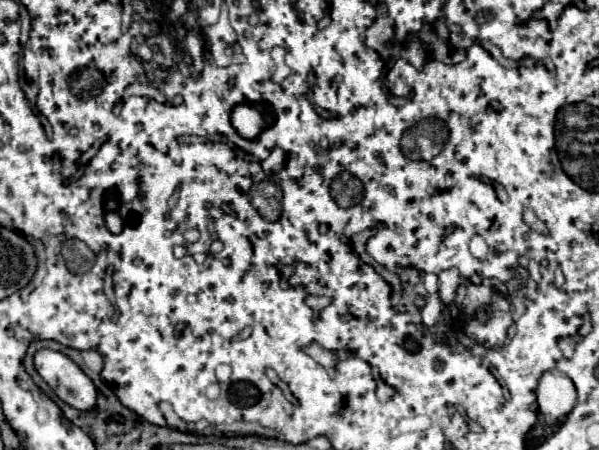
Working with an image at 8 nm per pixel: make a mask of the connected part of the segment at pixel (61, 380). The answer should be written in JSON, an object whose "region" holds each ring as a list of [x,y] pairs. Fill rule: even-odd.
{"region":[[[40,350],[34,356],[34,366],[60,400],[82,412],[94,410],[96,386],[68,356],[54,350]]]}

